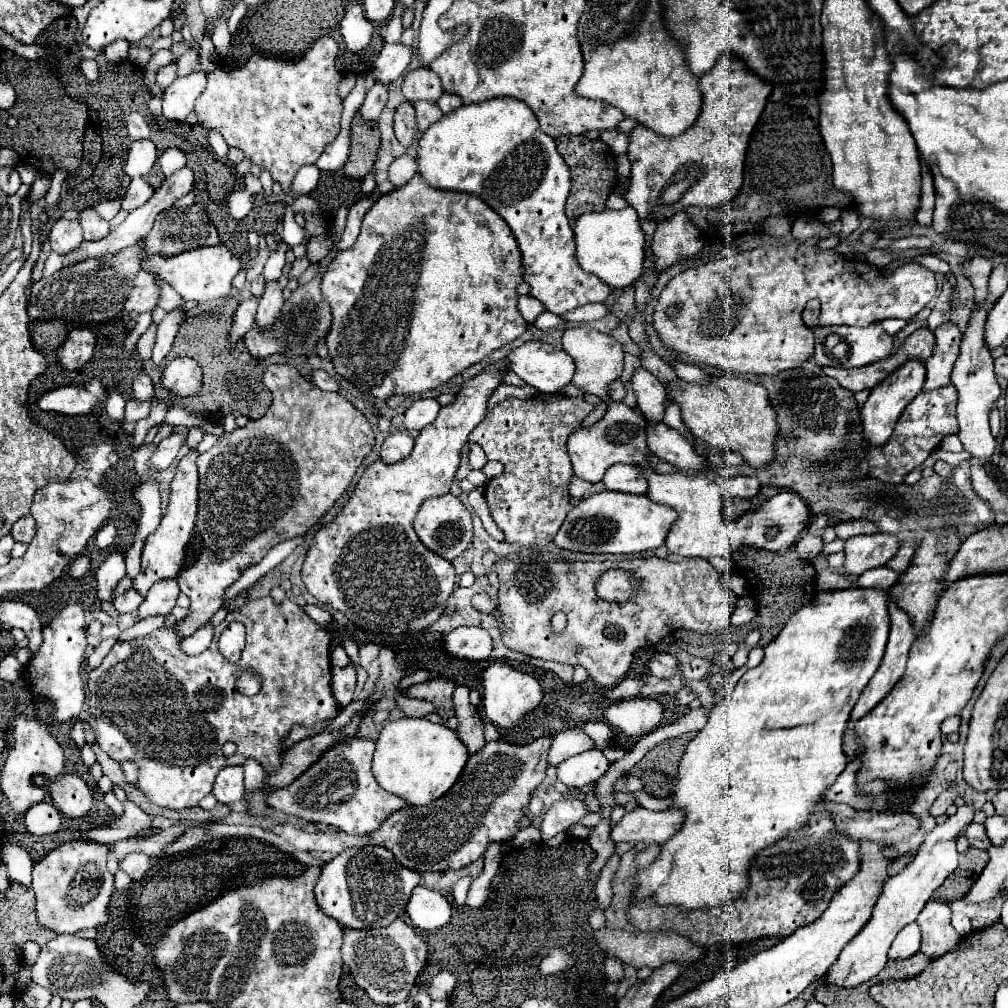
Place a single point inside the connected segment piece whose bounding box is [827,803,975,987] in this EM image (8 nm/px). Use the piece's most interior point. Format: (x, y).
(904, 895)

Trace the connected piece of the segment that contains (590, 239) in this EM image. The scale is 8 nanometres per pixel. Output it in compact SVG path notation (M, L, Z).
M633 207L621 211L605 209L599 213L583 213L575 221L575 243L581 269L597 275L609 287L623 289L639 279L645 257L645 237L639 227L639 215Z

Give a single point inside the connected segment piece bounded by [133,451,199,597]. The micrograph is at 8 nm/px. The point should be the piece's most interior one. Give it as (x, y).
(164, 553)

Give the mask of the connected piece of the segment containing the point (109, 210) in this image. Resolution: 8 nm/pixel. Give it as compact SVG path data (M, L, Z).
M121 199L97 203L97 205L95 205L95 209L99 209L99 213L101 213L101 217L103 217L103 219L111 221L111 219L113 219L113 217L119 213L119 209L121 209Z

